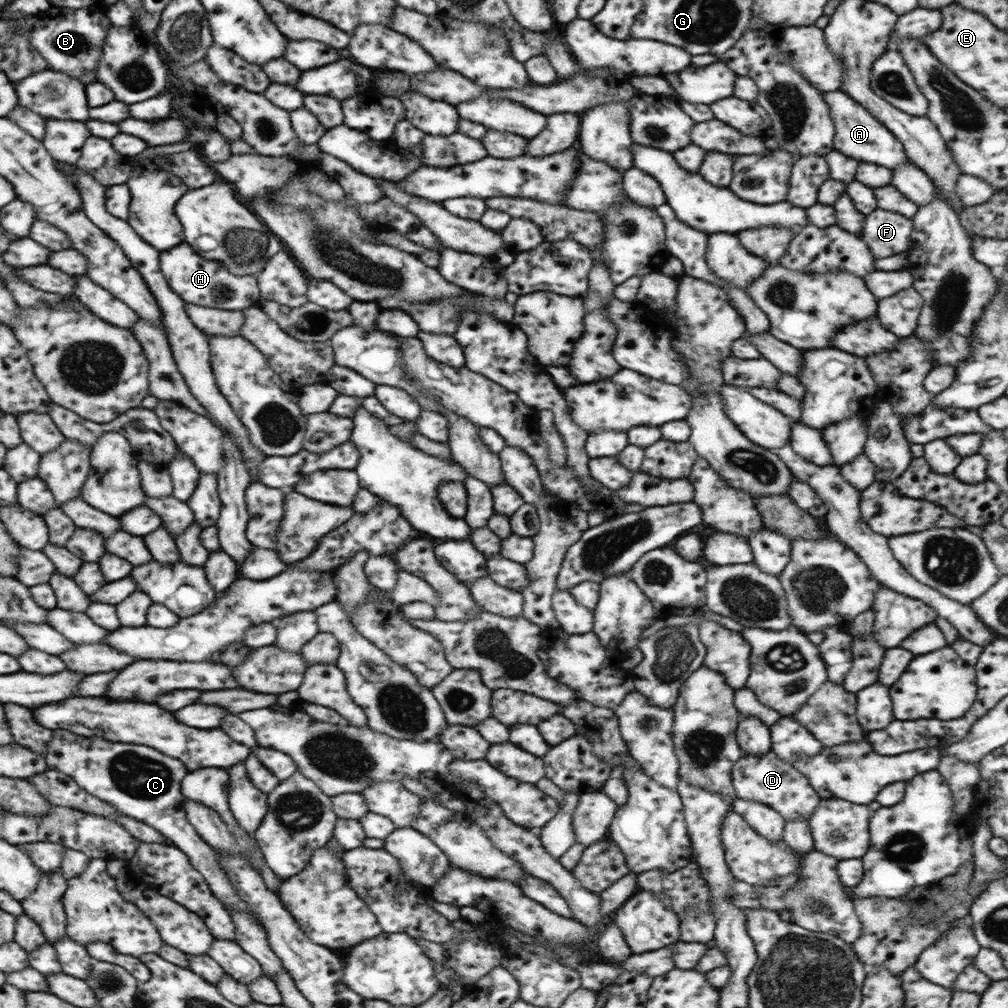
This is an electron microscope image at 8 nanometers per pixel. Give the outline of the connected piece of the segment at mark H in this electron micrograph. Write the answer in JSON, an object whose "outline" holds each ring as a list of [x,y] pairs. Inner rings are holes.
{"outline":[[[180,243],[171,249],[161,251],[159,254],[159,267],[166,278],[172,291],[180,295],[184,302],[206,307],[216,307],[220,310],[243,311],[244,309],[256,306],[261,296],[255,275],[240,276],[226,270],[222,264],[211,259],[202,258],[188,243]]]}

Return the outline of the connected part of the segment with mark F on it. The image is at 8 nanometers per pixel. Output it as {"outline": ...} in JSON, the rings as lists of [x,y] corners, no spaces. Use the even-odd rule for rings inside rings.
{"outline":[[[877,208],[865,215],[860,238],[867,244],[877,260],[907,252],[910,248],[912,229],[911,218]]]}

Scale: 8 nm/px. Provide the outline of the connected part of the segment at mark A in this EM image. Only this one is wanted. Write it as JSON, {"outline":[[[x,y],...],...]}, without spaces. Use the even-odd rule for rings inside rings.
{"outline":[[[840,90],[825,92],[823,99],[831,110],[831,119],[835,126],[835,151],[855,158],[860,162],[882,165],[890,170],[893,170],[899,164],[908,162],[909,158],[906,157],[902,143],[858,101],[850,98],[848,94]]]}

